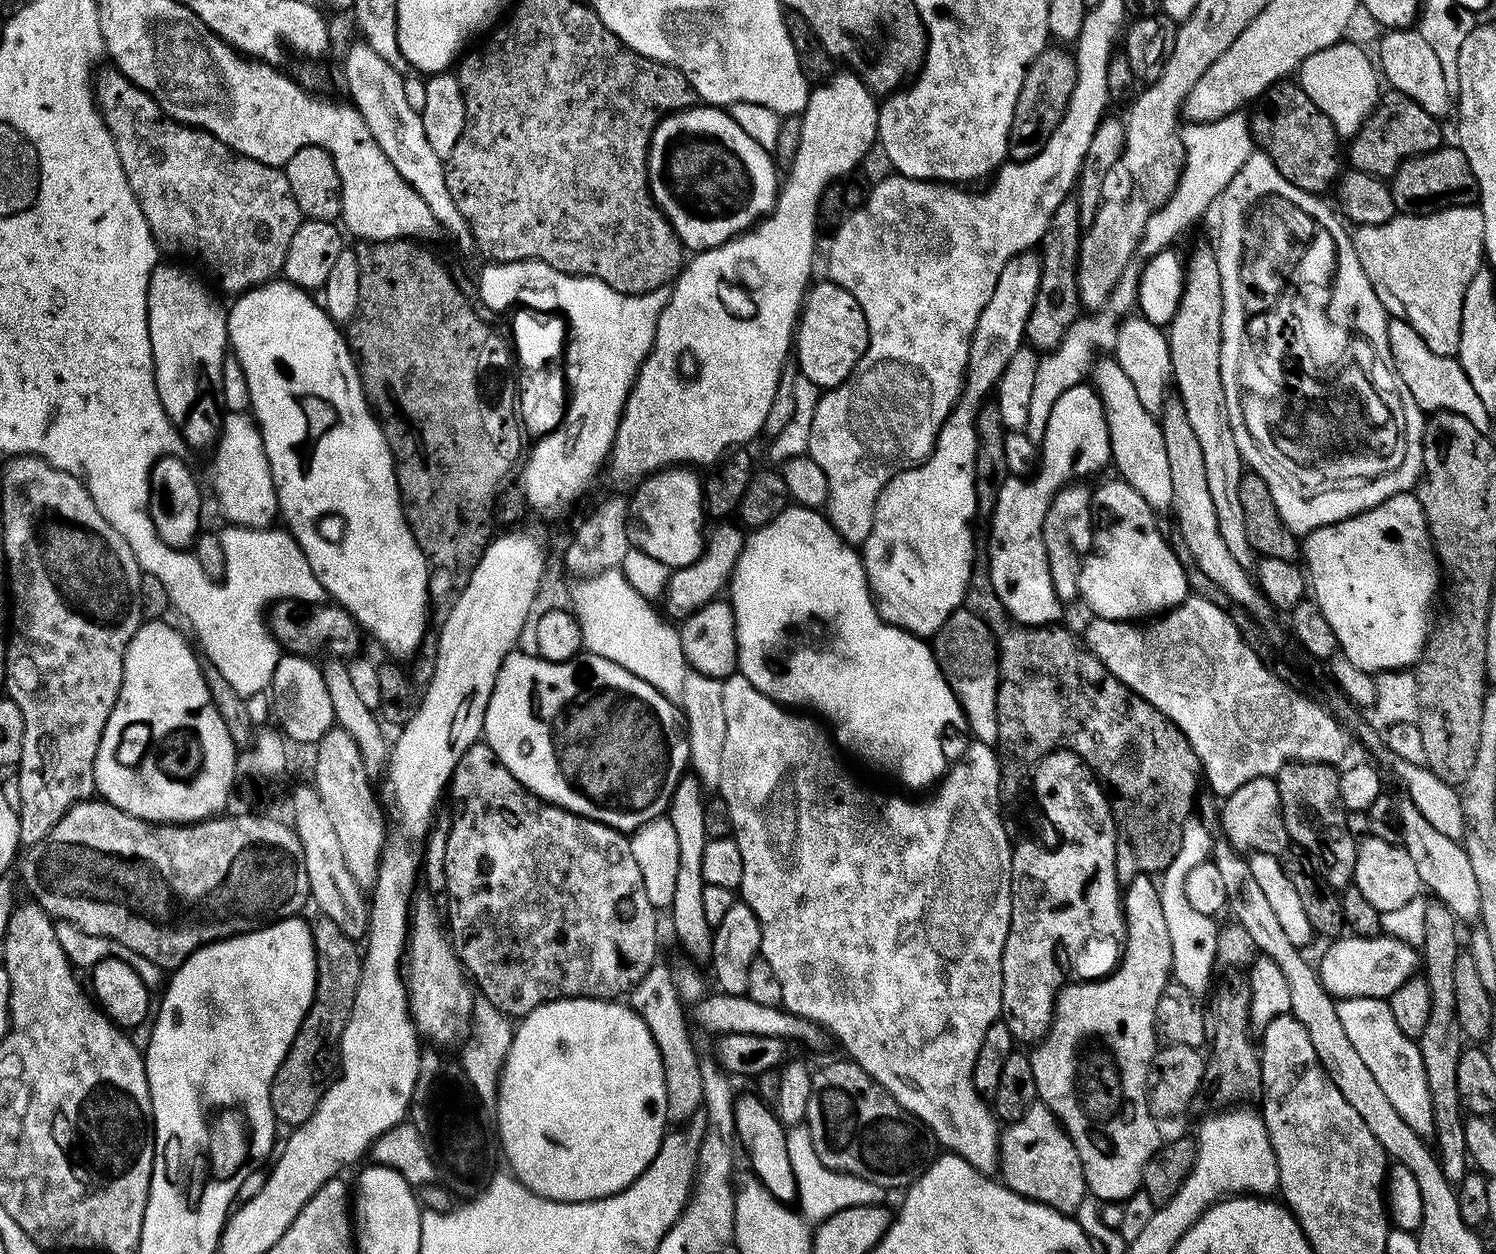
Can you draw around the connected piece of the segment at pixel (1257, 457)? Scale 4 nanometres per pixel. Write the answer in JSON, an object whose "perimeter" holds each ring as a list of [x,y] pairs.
{"perimeter":[[[1231,299],[1222,306],[1222,351],[1220,351],[1220,373],[1222,373],[1222,391],[1226,393],[1226,415],[1245,469],[1258,474],[1258,478],[1262,478],[1262,482],[1266,482],[1266,486],[1270,486],[1274,506],[1278,506],[1278,514],[1282,514],[1282,522],[1286,522],[1289,530],[1297,534],[1307,534],[1322,526],[1337,524],[1346,518],[1362,514],[1398,494],[1412,492],[1415,489],[1420,478],[1416,468],[1422,459],[1422,418],[1419,413],[1408,408],[1406,412],[1406,458],[1402,462],[1398,474],[1386,474],[1386,478],[1378,478],[1376,484],[1371,484],[1368,488],[1360,488],[1360,492],[1336,492],[1333,496],[1323,496],[1322,499],[1314,502],[1300,500],[1300,496],[1294,495],[1292,488],[1288,488],[1288,484],[1284,484],[1284,479],[1276,473],[1276,468],[1272,468],[1268,456],[1253,451],[1246,438],[1246,414],[1242,414],[1242,398],[1236,380],[1236,360],[1240,356],[1240,331],[1242,331],[1242,313],[1240,313],[1236,299]]]}

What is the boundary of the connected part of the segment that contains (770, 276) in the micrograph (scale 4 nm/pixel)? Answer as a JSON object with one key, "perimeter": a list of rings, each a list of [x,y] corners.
{"perimeter":[[[851,70],[840,71],[827,77],[826,82],[817,83],[820,85],[817,88],[815,85],[808,93],[808,101],[802,113],[804,118],[802,122],[802,142],[798,142],[798,154],[794,154],[791,165],[787,169],[787,172],[789,171],[788,181],[785,184],[783,181],[779,185],[776,205],[772,207],[772,211],[751,230],[741,232],[739,236],[732,237],[731,240],[718,245],[716,248],[707,248],[705,252],[695,253],[671,285],[668,305],[660,311],[652,348],[648,351],[647,358],[644,359],[644,365],[640,368],[640,373],[636,375],[636,381],[632,384],[628,401],[624,403],[624,411],[620,413],[620,424],[616,427],[616,436],[612,439],[610,461],[612,460],[612,476],[614,479],[636,482],[641,478],[651,476],[654,472],[673,466],[697,466],[696,464],[712,463],[712,465],[715,465],[721,459],[719,456],[727,448],[732,448],[735,444],[744,444],[747,440],[754,439],[756,435],[759,437],[763,433],[763,423],[766,422],[770,404],[774,400],[775,390],[778,389],[783,366],[789,361],[790,349],[794,344],[796,325],[800,318],[800,310],[810,287],[810,281],[813,279],[813,277],[811,278],[812,255],[816,252],[816,224],[818,225],[820,195],[827,184],[847,177],[849,175],[847,172],[871,150],[872,144],[874,148],[878,140],[876,127],[878,126],[880,110],[877,97],[860,81],[855,72]]]}

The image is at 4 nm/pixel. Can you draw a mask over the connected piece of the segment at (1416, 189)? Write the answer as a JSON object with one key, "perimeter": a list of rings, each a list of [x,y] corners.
{"perimeter":[[[1441,146],[1432,152],[1422,152],[1403,160],[1390,178],[1392,207],[1397,213],[1410,216],[1425,216],[1428,212],[1441,212],[1467,204],[1475,205],[1478,200],[1474,170],[1466,162],[1459,146]]]}

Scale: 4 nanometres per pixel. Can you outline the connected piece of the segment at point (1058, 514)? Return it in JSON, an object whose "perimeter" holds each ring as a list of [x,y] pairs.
{"perimeter":[[[1072,482],[1060,489],[1052,500],[1050,510],[1046,510],[1046,522],[1042,530],[1042,538],[1046,542],[1046,554],[1050,562],[1050,578],[1054,582],[1054,590],[1062,602],[1076,600],[1080,587],[1078,578],[1080,577],[1080,565],[1082,557],[1093,547],[1094,544],[1094,509],[1092,507],[1093,489],[1087,488],[1087,483]]]}

